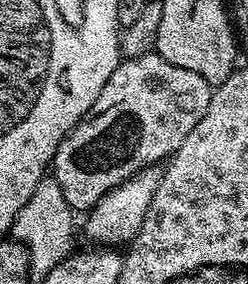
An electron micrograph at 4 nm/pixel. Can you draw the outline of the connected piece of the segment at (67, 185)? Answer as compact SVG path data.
M155 53L121 61L114 69L114 73L110 73L110 81L106 81L106 85L102 85L102 93L98 93L98 101L94 101L94 105L90 105L90 109L80 118L78 125L64 138L62 145L58 145L58 153L52 159L50 171L58 181L58 185L62 185L62 194L66 196L66 205L70 205L73 212L87 213L92 210L92 206L101 197L110 193L110 189L122 185L122 181L126 181L132 175L137 175L145 167L156 167L161 161L167 160L169 155L176 152L178 145L182 145L182 141L186 141L190 129L194 129L194 125L198 125L198 121L202 121L202 113L206 113L206 105L210 105L213 90L213 84L198 77L198 73L190 73L190 69L178 69L178 65L170 65L170 61L166 61Z

